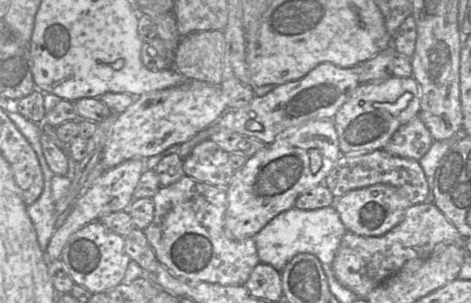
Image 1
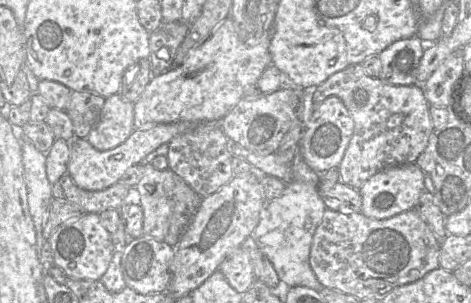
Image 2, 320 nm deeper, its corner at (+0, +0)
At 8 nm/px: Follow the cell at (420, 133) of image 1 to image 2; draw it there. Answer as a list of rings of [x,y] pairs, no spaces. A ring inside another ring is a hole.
[[[361,64],[350,65],[331,75],[313,94],[314,109],[330,96],[337,96],[348,109],[354,131],[338,165],[340,181],[360,189],[377,172],[393,165],[415,163],[434,131],[429,103],[420,84],[392,85],[368,76]]]

